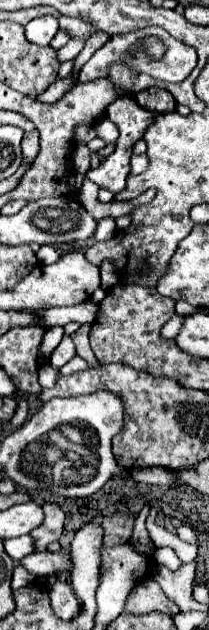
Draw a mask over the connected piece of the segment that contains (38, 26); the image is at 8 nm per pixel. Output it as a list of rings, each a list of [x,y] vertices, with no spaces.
[[[40,16],[40,18],[34,18],[30,20],[26,26],[26,38],[32,42],[32,44],[38,44],[38,46],[48,46],[48,42],[54,38],[54,34],[58,32],[58,20],[52,18],[52,16]]]

